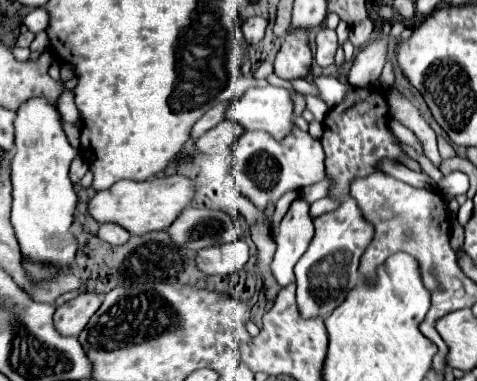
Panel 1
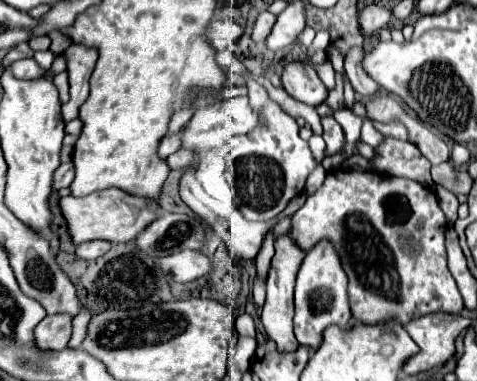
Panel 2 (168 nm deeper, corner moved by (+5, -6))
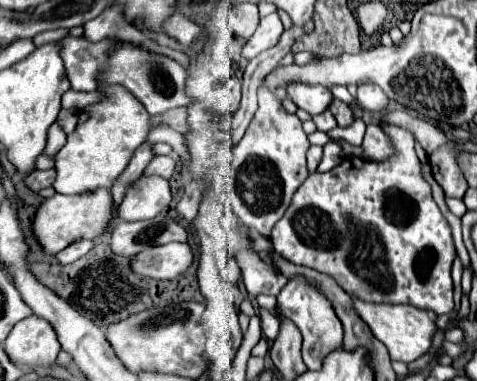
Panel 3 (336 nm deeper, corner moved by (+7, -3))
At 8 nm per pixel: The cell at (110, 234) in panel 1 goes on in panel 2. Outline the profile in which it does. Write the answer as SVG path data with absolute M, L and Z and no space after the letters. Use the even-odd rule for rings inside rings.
M91 240L91 242L79 244L75 254L81 256L81 258L99 258L107 250L111 250L111 242L107 242L107 240Z

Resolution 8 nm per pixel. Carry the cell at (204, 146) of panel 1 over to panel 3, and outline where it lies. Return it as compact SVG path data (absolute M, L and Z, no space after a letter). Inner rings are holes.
M153 157L143 171L143 175L159 175L163 179L169 179L171 173L173 173L173 157Z

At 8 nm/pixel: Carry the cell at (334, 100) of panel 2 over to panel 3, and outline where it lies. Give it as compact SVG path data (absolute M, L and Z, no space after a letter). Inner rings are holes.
M335 99L335 101L331 103L329 111L335 115L339 127L349 127L349 125L353 123L353 111L349 109L349 105L345 105L345 103L339 101L339 99Z

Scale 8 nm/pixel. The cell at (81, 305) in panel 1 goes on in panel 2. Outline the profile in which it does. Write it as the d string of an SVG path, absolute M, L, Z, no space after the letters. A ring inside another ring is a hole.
M69 314L45 316L35 328L35 344L41 350L63 350L71 340L73 318Z

